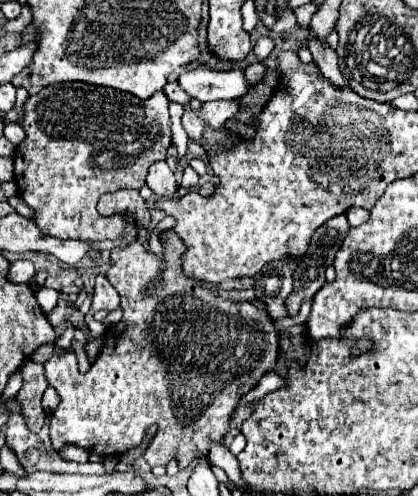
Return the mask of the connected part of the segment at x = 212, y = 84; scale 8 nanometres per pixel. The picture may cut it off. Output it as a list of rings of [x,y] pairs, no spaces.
[[[196,68],[182,72],[178,76],[178,84],[186,94],[194,96],[200,102],[242,98],[250,90],[250,82],[246,80],[242,70],[218,72],[208,68]]]

